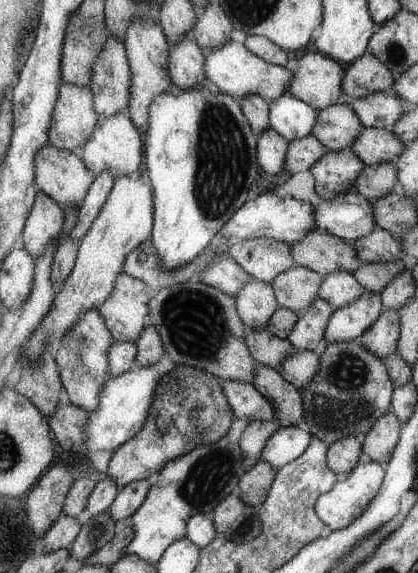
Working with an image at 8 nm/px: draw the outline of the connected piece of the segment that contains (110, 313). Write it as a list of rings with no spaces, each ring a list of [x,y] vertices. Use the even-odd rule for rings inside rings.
[[[123,272],[118,274],[114,292],[97,308],[110,327],[114,340],[120,343],[137,342],[147,328],[150,313],[149,287],[142,280]]]

